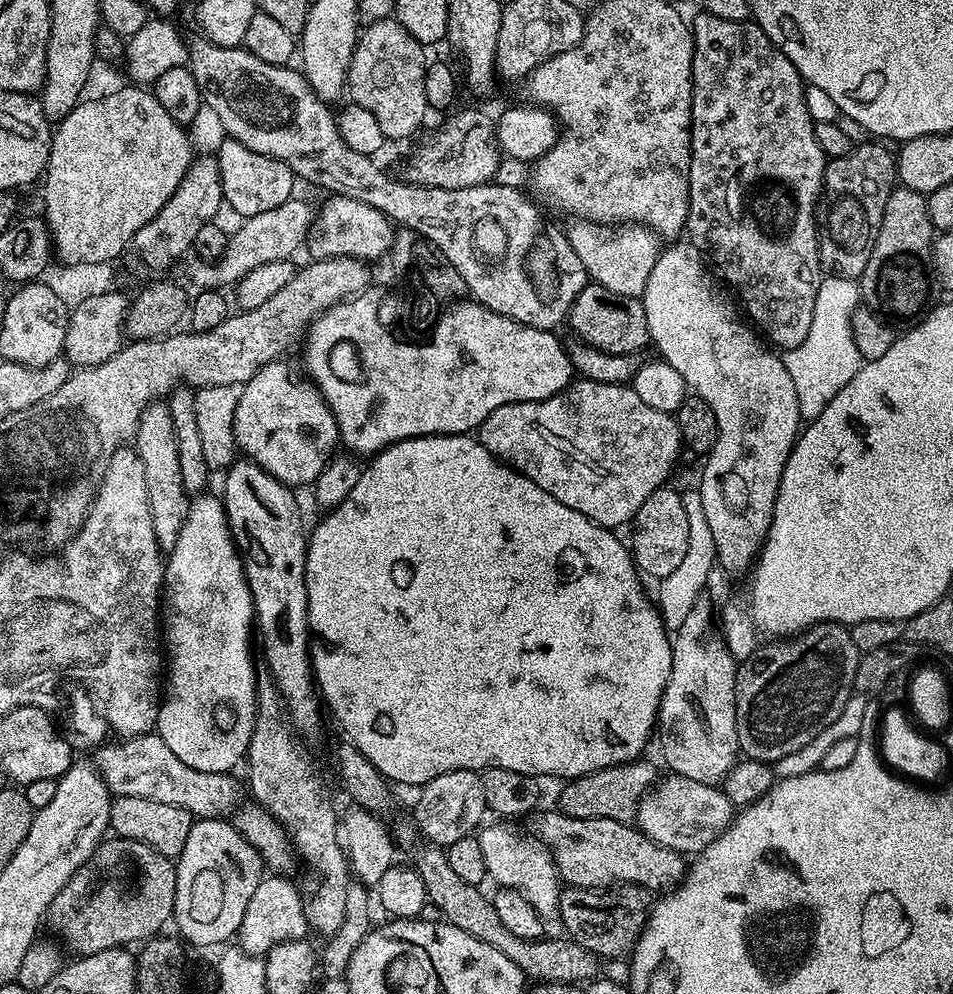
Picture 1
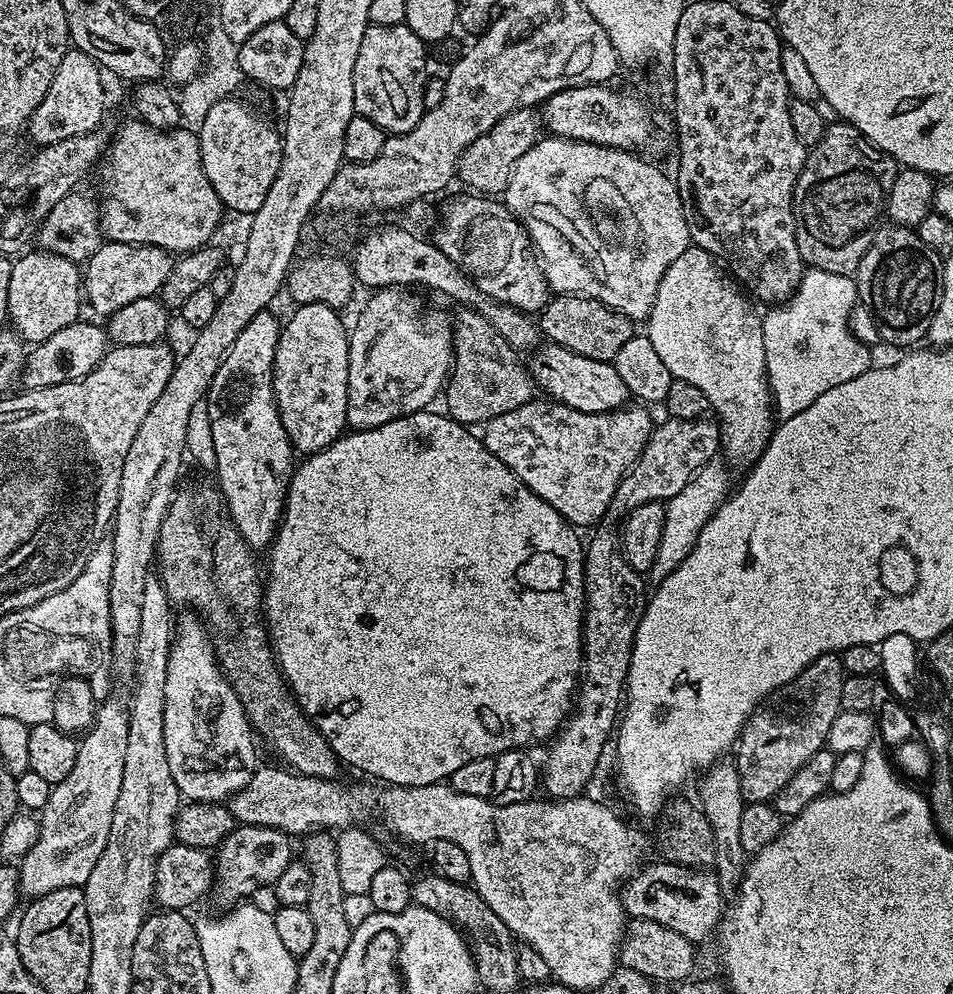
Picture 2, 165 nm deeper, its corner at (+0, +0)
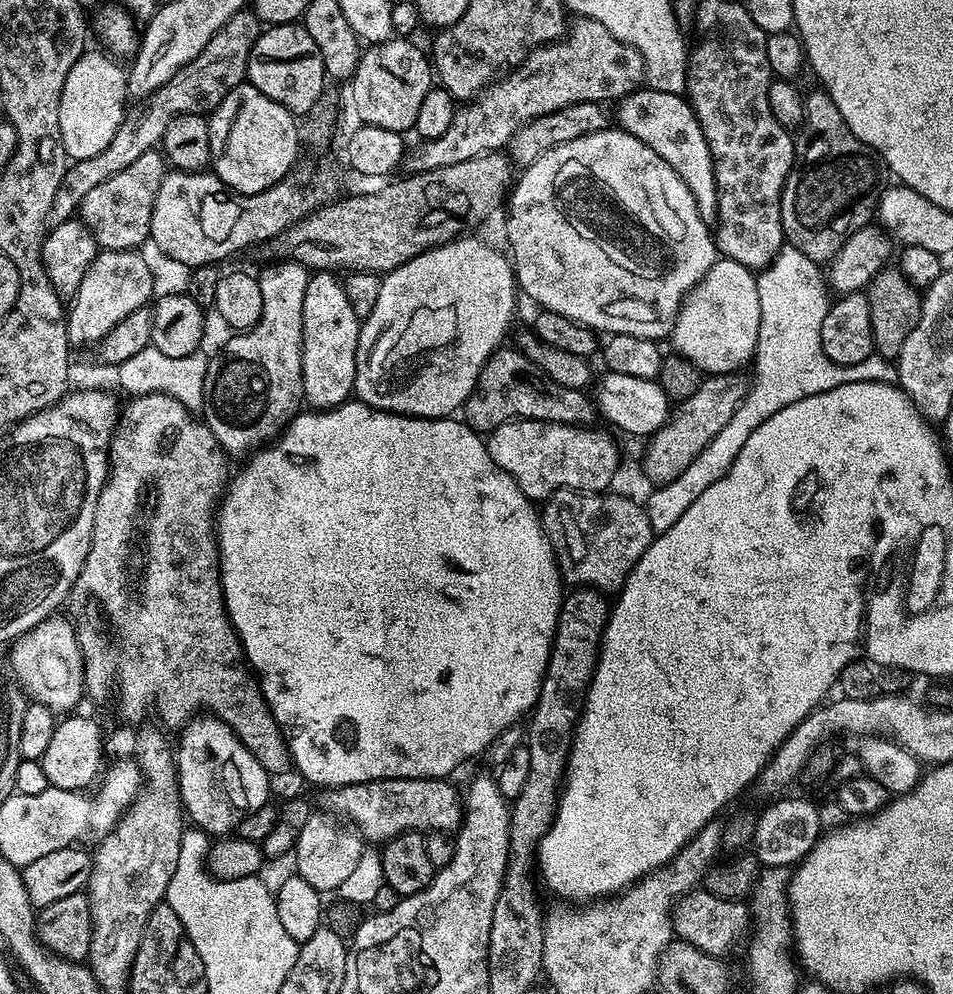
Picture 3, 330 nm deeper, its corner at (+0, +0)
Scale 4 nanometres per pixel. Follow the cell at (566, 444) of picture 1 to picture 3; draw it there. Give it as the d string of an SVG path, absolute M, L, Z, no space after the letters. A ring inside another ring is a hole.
M511 420L487 433L490 458L518 486L528 499L543 502L559 488L573 488L576 492L606 492L613 487L620 452L616 444L596 426L555 424L549 420Z

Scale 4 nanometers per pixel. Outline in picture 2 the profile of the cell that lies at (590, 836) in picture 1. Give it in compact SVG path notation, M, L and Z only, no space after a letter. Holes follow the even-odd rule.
M671 862L659 863L645 863L621 887L620 901L625 913L637 920L658 922L658 926L675 930L693 946L700 946L711 932L713 935L720 927L722 893L716 873L708 868L688 868L685 864Z

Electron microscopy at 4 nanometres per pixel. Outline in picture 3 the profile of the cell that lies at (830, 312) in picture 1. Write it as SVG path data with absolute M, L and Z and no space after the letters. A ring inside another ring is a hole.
M785 243L771 264L757 275L758 306L760 307L760 325L756 343L756 378L751 379L746 398L736 407L734 418L722 426L721 432L714 437L714 442L678 474L678 478L669 484L653 487L646 499L648 517L653 533L659 534L670 530L686 509L694 503L709 486L714 486L734 466L734 458L742 451L742 446L770 418L802 398L814 394L826 394L834 386L846 382L856 382L863 378L892 378L896 376L896 365L883 358L869 358L857 364L836 364L824 352L822 346L822 322L830 307L830 289L826 283L821 265L814 263L802 250Z

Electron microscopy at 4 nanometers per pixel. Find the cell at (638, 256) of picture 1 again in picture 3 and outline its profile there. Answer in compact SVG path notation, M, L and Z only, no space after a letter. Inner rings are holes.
M618 126L603 128L600 132L586 134L582 138L574 138L574 142L562 142L562 146L554 146L554 150L546 150L542 158L534 161L529 168L519 173L518 179L510 189L506 200L508 208L508 244L512 247L511 259L514 261L516 283L519 291L524 292L546 311L553 311L563 318L573 320L591 328L596 334L630 334L638 338L646 338L657 342L663 341L676 325L676 315L680 313L680 305L692 288L718 259L718 249L713 229L709 221L702 218L698 206L694 202L694 194L690 194L690 186L678 178L678 174L670 167L670 162L662 162L646 142L638 142L634 134L624 132Z

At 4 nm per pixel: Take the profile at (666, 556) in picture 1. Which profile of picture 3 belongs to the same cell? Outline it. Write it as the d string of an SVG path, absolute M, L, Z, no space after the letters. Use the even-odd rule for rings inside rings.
M559 488L542 504L544 532L550 538L560 568L563 583L568 586L583 586L597 590L619 590L630 574L632 567L642 558L651 545L654 533L650 526L648 509L643 503L619 496L616 490L606 492L576 492L573 488Z

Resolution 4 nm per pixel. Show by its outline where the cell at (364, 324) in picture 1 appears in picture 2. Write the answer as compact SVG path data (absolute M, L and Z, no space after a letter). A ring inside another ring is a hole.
M551 342L537 347L531 356L530 371L537 389L555 403L590 414L612 412L629 403L630 393L626 382L618 378L618 370L612 363L594 361L593 358L583 357L582 354L576 354L573 350Z

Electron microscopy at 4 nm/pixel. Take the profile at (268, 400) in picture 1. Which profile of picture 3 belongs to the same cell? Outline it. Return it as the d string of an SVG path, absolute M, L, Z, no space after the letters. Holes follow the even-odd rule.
M313 271L308 277L306 286L306 298L302 298L302 386L304 387L303 403L312 410L323 410L326 408L336 408L344 403L353 395L356 386L356 351L358 350L358 338L360 337L360 325L362 320L356 316L353 306L350 304L350 298L347 297L345 281L338 278L335 271L318 272Z

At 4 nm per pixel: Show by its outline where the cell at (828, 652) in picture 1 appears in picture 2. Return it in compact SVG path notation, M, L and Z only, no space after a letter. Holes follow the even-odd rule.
M829 654L819 656L814 662L810 662L810 666L806 666L806 670L802 670L802 674L798 674L798 678L794 678L786 686L782 686L771 697L764 701L753 712L752 717L744 724L744 728L740 731L740 739L735 745L734 763L738 770L738 778L740 779L740 789L744 795L745 801L750 804L767 804L772 801L778 794L778 790L782 790L782 786L786 786L786 782L790 782L790 778L794 778L794 774L798 774L798 770L802 770L802 766L806 766L810 762L811 756L818 750L823 749L827 745L827 735L830 734L830 728L834 725L834 720L838 718L842 711L840 703L842 702L842 686L845 678L844 662L839 655Z

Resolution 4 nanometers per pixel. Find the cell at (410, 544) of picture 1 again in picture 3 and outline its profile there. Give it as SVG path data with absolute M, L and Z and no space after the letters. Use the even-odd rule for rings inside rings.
M349 398L349 399L347 399L347 400L345 400L345 401L344 401L344 403L342 403L342 404L339 404L339 405L338 405L338 406L337 406L337 407L336 407L336 408L326 408L326 409L323 409L323 410L301 410L301 411L299 411L299 412L297 412L297 413L296 413L296 417L294 417L294 418L293 418L293 419L292 419L292 420L291 420L291 421L290 421L290 422L289 422L289 424L288 424L288 425L287 425L287 426L286 426L286 427L285 427L285 428L284 428L284 431L283 431L283 432L281 432L281 433L280 433L280 435L279 435L279 437L278 437L278 438L277 438L277 439L275 439L275 440L273 440L273 441L271 441L271 443L269 443L269 444L268 444L268 445L267 445L267 446L264 446L264 447L261 447L261 448L260 448L260 449L259 449L259 450L257 450L257 451L255 451L255 452L253 452L253 453L251 453L251 455L249 455L249 456L248 456L248 457L247 457L247 460L246 460L246 462L244 462L244 463L248 463L248 464L244 464L244 465L242 465L242 466L241 466L241 468L240 468L240 469L238 469L238 470L237 470L237 472L236 472L236 469L235 469L235 471L233 471L233 472L232 472L232 473L231 473L231 476L230 476L230 479L229 479L229 480L228 480L228 481L227 481L227 484L226 484L226 491L225 491L225 493L224 493L224 495L223 495L223 496L221 496L221 497L220 497L220 503L219 503L219 505L218 505L218 507L217 507L217 509L216 509L216 515L215 515L215 517L214 517L214 527L215 527L215 529L216 529L216 547L217 547L217 549L218 549L218 551L219 551L219 553L220 553L220 585L221 585L221 586L222 586L222 590L223 590L223 591L224 591L224 605L225 605L225 606L226 606L226 610L227 610L227 611L228 611L228 617L229 617L229 618L230 618L230 622L231 622L231 623L232 623L232 625L233 625L233 626L234 626L234 630L235 630L235 631L236 631L236 633L237 633L237 634L238 634L238 638L239 638L239 639L240 639L240 644L241 644L241 646L242 646L242 647L243 647L243 648L244 648L244 659L245 659L245 661L247 661L247 663L248 663L248 664L249 664L249 665L250 665L250 668L251 668L251 671L252 671L252 672L253 672L253 673L255 673L255 675L256 675L256 676L257 676L257 677L258 677L258 683L259 683L259 686L260 686L260 692L261 692L261 693L262 693L262 695L264 695L264 700L265 700L265 701L266 701L266 703L268 703L268 709L270 709L270 710L271 710L271 712L272 712L272 713L273 713L273 714L274 714L274 718L275 718L275 719L276 719L276 721L277 721L277 722L278 722L278 723L280 723L280 727L281 727L281 728L283 728L283 730L284 730L284 739L285 739L285 740L287 740L287 741L288 741L288 752L289 752L289 753L290 753L290 754L291 754L291 755L292 755L292 763L293 763L293 765L294 765L294 768L295 768L295 771L297 771L297 770L298 770L298 771L300 771L300 772L301 772L301 774L302 774L302 775L304 775L304 776L305 776L305 778L306 778L306 779L308 779L308 780L309 780L309 782L310 782L310 783L312 783L312 784L317 784L317 786L318 786L318 787L320 787L320 790L327 790L327 789L329 789L329 788L341 788L341 787L342 787L342 786L350 786L350 785L351 785L351 784L357 784L357 783L358 783L358 782L374 782L374 781L375 781L375 780L393 780L393 779L394 779L394 778L414 778L414 779L415 779L415 780L443 780L443 779L445 779L445 778L448 778L448 777L451 777L451 775L450 775L450 774L451 774L451 772L452 772L452 771L454 771L454 770L455 770L455 768L456 768L456 767L458 767L458 766L459 766L459 764L460 764L460 763L462 763L462 762L463 762L463 760L468 760L468 759L470 759L470 758L471 758L471 756L476 756L476 755L478 755L478 754L479 754L479 752L480 752L480 755L481 755L481 754L484 754L484 753L487 753L487 750L488 750L488 747L490 747L490 745L491 745L491 744L493 744L493 742L495 742L495 740L496 740L496 739L497 739L497 738L498 738L498 734L502 734L502 730L506 730L506 729L507 729L507 728L510 728L510 727L513 727L513 726L516 726L516 725L519 725L519 724L520 724L520 723L521 723L521 721L520 721L520 719L522 719L522 718L523 718L523 716L524 716L524 719L525 719L525 717L527 717L527 716L528 716L528 715L529 715L529 713L531 713L531 711L532 711L532 709L533 709L533 708L535 708L535 707L536 707L536 700L537 700L537 699L538 699L538 698L539 698L539 697L540 697L540 683L542 683L542 682L543 682L543 680L544 680L544 675L545 675L545 674L546 674L546 666L547 666L547 665L548 665L548 659L549 659L549 658L550 658L550 654L551 654L551 653L552 653L552 639L553 639L553 638L554 638L554 634L555 634L555 633L556 633L556 623L557 623L557 622L558 622L558 614L559 614L559 613L560 613L560 601L561 601L561 599L562 599L562 591L561 591L561 592L560 592L560 588L561 588L561 589L562 589L562 577L561 577L561 574L560 574L560 568L559 568L559 566L557 566L557 564L556 564L556 555L555 555L555 554L554 554L554 550L553 550L553 549L552 549L552 543L551 543L551 542L550 542L550 538L549 538L549 537L548 537L548 535L547 535L547 534L545 534L545 532L544 532L544 522L543 522L543 519L542 519L542 516L541 516L541 513L540 513L540 512L539 512L539 511L538 511L538 508L537 508L537 505L536 505L536 504L535 504L535 503L533 503L533 501L531 501L531 500L529 500L529 499L528 499L528 496L527 496L527 495L526 495L526 493L524 493L524 491L522 491L522 489L520 489L520 487L519 487L519 486L518 486L518 482L514 482L514 478L510 478L510 474L506 474L506 470L502 470L502 466L498 466L498 465L497 465L497 464L496 464L496 463L495 463L495 462L494 462L494 458L490 458L490 450L489 450L489 449L488 449L488 445L487 445L487 443L486 443L486 440L485 440L485 437L484 437L484 436L483 436L483 435L481 435L481 433L479 433L479 432L477 432L477 431L476 431L476 429L474 429L474 428L471 428L471 426L470 426L470 425L468 425L468 424L467 424L467 422L465 422L465 421L464 421L464 420L463 420L463 419L460 419L460 418L441 418L441 419L438 419L438 420L427 420L427 419L426 419L426 418L425 418L425 416L406 416L406 415L403 415L403 414L401 414L401 413L399 413L399 412L383 412L383 411L382 411L382 410L378 410L378 409L377 409L377 408L371 408L371 407L370 407L370 405L369 405L369 404L363 404L363 403L362 403L362 402L361 402L361 400L357 400L357 399L355 399L355 398Z

